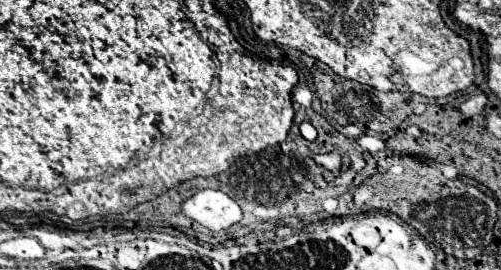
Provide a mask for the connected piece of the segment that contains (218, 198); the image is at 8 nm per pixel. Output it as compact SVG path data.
M203 189L191 199L185 199L181 211L213 233L239 223L243 217L241 207L227 193L217 189Z

